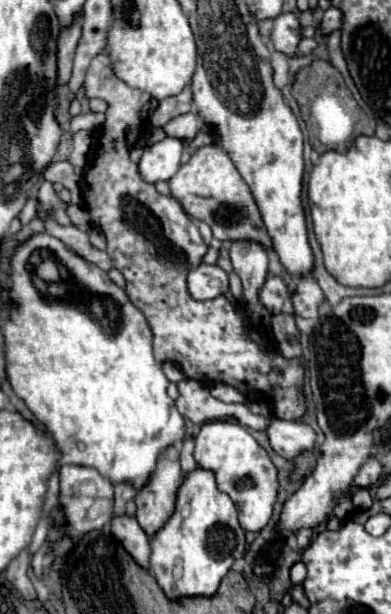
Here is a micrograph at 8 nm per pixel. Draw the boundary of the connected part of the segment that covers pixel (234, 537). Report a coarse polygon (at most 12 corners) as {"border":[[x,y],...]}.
{"border":[[195,468],[151,536],[169,598],[211,596],[245,554],[213,472]]}

